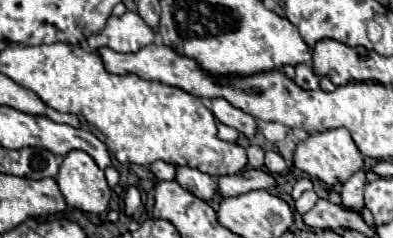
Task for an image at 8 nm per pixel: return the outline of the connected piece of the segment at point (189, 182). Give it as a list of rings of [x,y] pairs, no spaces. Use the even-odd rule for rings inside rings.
[[[177,166],[177,176],[175,182],[189,190],[191,194],[195,194],[201,200],[215,200],[217,198],[217,186],[215,180],[203,172],[199,172],[197,168],[189,168],[189,166]]]

